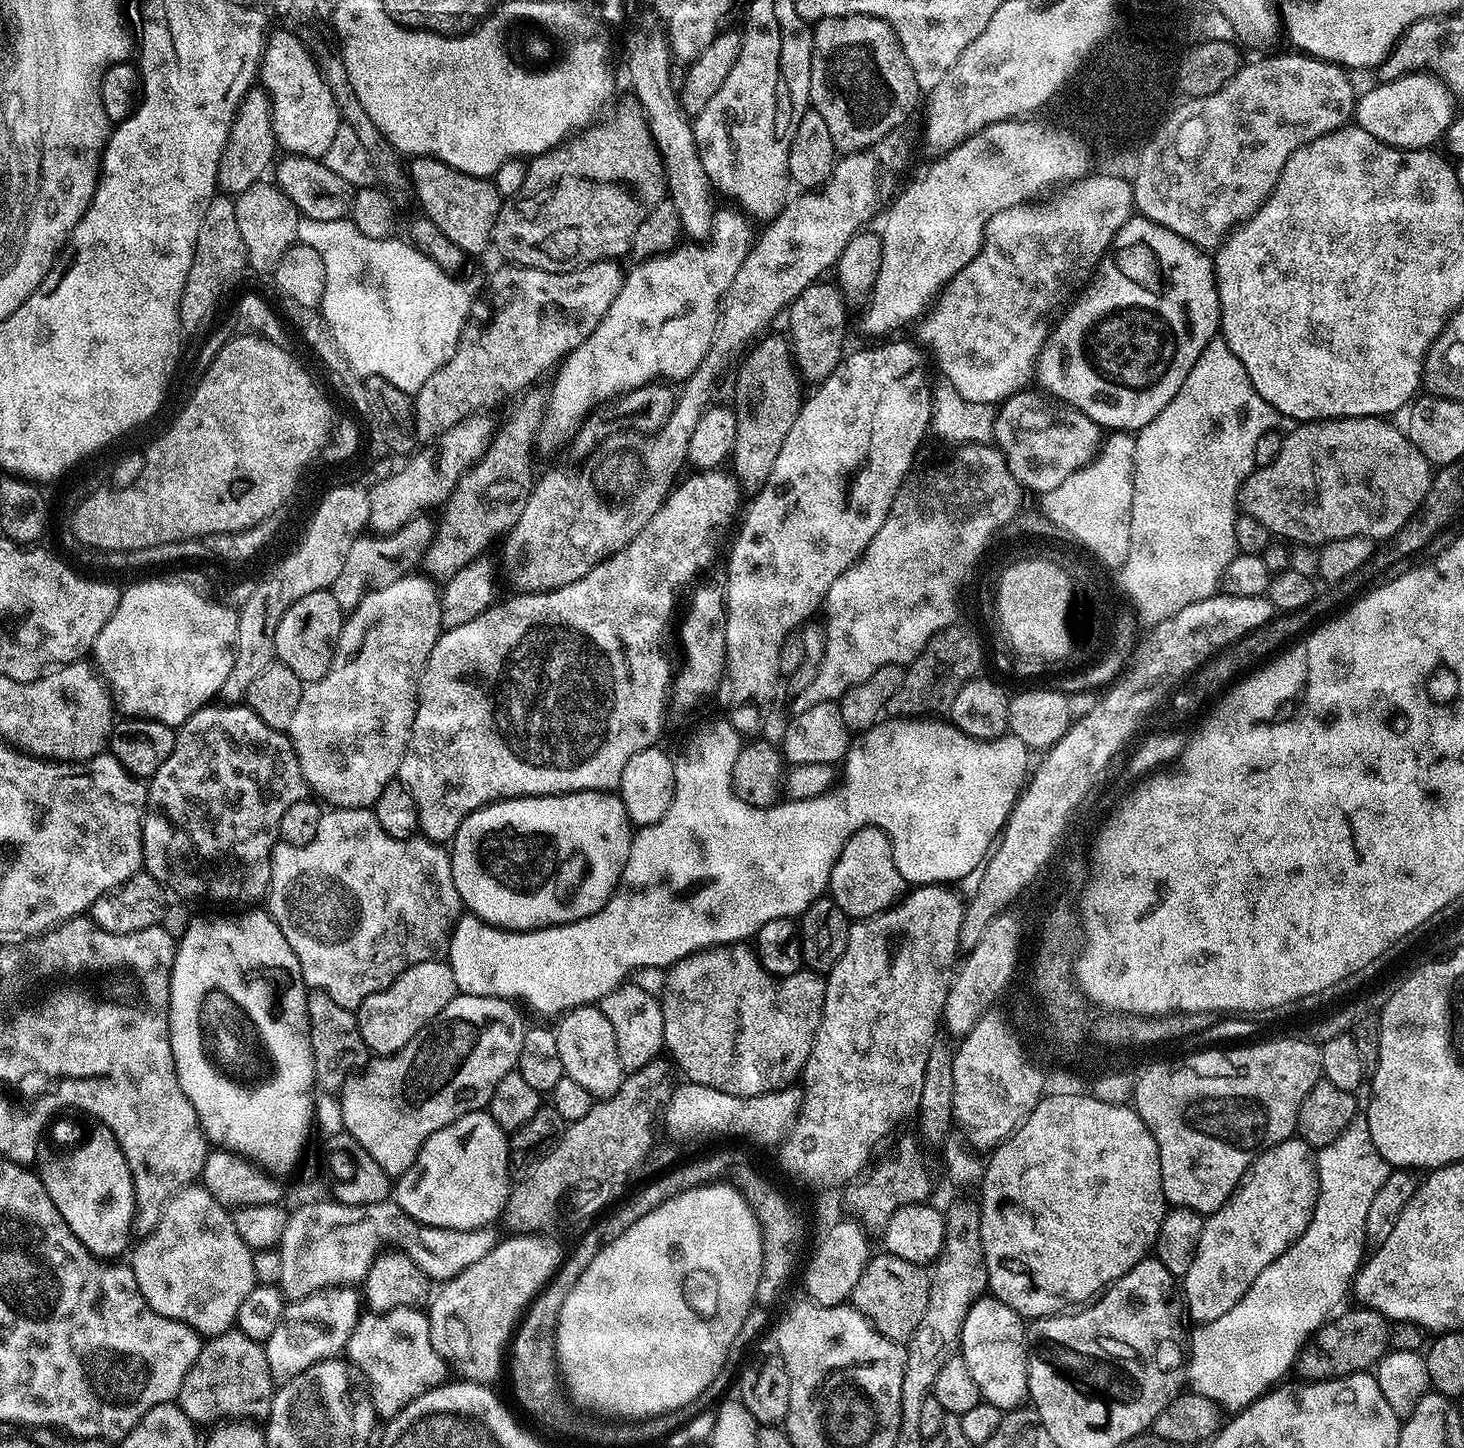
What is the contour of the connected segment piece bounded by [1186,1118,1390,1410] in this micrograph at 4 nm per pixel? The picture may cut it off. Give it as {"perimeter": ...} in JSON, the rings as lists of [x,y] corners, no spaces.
{"perimeter":[[[1357,1118],[1351,1120],[1349,1124],[1342,1130],[1342,1134],[1338,1134],[1338,1138],[1334,1138],[1334,1142],[1330,1142],[1325,1148],[1319,1149],[1314,1156],[1316,1162],[1316,1177],[1318,1178],[1318,1186],[1320,1193],[1316,1199],[1316,1205],[1312,1211],[1310,1222],[1306,1226],[1306,1230],[1298,1239],[1295,1240],[1290,1247],[1283,1252],[1277,1260],[1270,1262],[1270,1266],[1266,1266],[1266,1270],[1262,1270],[1262,1274],[1258,1274],[1258,1278],[1254,1278],[1252,1285],[1246,1290],[1246,1294],[1234,1306],[1230,1306],[1230,1310],[1226,1310],[1226,1314],[1222,1314],[1222,1318],[1214,1318],[1208,1324],[1197,1323],[1196,1329],[1191,1329],[1190,1343],[1186,1348],[1186,1380],[1190,1385],[1191,1391],[1198,1395],[1204,1395],[1208,1399],[1212,1399],[1221,1409],[1227,1410],[1243,1410],[1248,1405],[1253,1404],[1259,1396],[1264,1395],[1277,1382],[1283,1381],[1287,1372],[1293,1371],[1296,1357],[1300,1354],[1300,1349],[1308,1339],[1314,1335],[1320,1327],[1329,1319],[1328,1311],[1331,1308],[1339,1309],[1340,1303],[1344,1300],[1344,1295],[1349,1295],[1350,1285],[1353,1283],[1354,1277],[1360,1271],[1365,1259],[1366,1251],[1366,1213],[1370,1210],[1370,1201],[1373,1200],[1374,1194],[1378,1194],[1378,1190],[1382,1187],[1382,1182],[1386,1182],[1390,1171],[1390,1165],[1386,1162],[1386,1158],[1382,1158],[1382,1154],[1378,1154],[1378,1150],[1374,1146],[1374,1142],[1370,1138],[1370,1126],[1367,1119]]]}

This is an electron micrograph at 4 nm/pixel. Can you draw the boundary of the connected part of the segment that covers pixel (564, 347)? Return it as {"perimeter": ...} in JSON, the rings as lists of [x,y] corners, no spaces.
{"perimeter":[[[605,258],[576,267],[569,272],[547,273],[546,270],[521,268],[509,263],[502,266],[492,276],[488,292],[492,295],[492,317],[485,328],[469,327],[460,336],[456,352],[447,360],[414,394],[414,436],[415,439],[432,442],[450,430],[467,416],[479,413],[487,404],[495,402],[499,396],[520,392],[528,388],[543,372],[551,373],[565,356],[569,356],[602,322],[610,302],[618,298],[625,273],[615,259]]]}

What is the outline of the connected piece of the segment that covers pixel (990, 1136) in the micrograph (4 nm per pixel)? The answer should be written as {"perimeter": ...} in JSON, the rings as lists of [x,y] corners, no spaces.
{"perimeter":[[[985,1014],[959,1041],[960,1049],[955,1049],[952,1065],[954,1066],[954,1104],[952,1106],[952,1118],[955,1127],[962,1133],[963,1139],[967,1141],[973,1149],[991,1150],[997,1144],[1004,1143],[1030,1113],[1034,1106],[1042,1098],[1040,1092],[1040,1075],[1039,1067],[1027,1069],[1032,1062],[1027,1055],[1025,1045],[1020,1045],[1016,1041],[1016,1036],[1000,1020],[995,1020],[992,1014]]]}

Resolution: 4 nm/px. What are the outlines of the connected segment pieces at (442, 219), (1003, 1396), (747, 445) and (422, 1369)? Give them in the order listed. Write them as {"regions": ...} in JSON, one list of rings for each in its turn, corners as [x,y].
{"regions":[[[[417,156],[407,165],[412,192],[420,203],[419,211],[427,216],[450,242],[454,242],[469,257],[489,251],[492,231],[498,218],[502,197],[491,179],[471,176],[462,170],[454,170],[449,164],[435,160],[433,156]]],[[[991,1294],[981,1296],[962,1326],[958,1355],[970,1366],[970,1375],[978,1382],[980,1399],[1005,1410],[1021,1407],[1028,1400],[1028,1342],[1026,1324],[1017,1312]]],[[[780,336],[757,339],[751,345],[753,348],[747,349],[748,357],[736,372],[736,429],[730,472],[748,498],[757,496],[762,486],[766,486],[766,478],[770,478],[770,469],[782,450],[782,442],[786,442],[786,434],[790,434],[790,426],[794,426],[794,418],[798,418],[802,403],[802,381],[792,363],[790,344]]],[[[416,1306],[391,1308],[387,1314],[365,1311],[348,1339],[346,1360],[364,1375],[372,1409],[380,1418],[397,1416],[411,1400],[440,1387],[450,1376],[448,1363],[430,1342],[428,1317]]]]}

